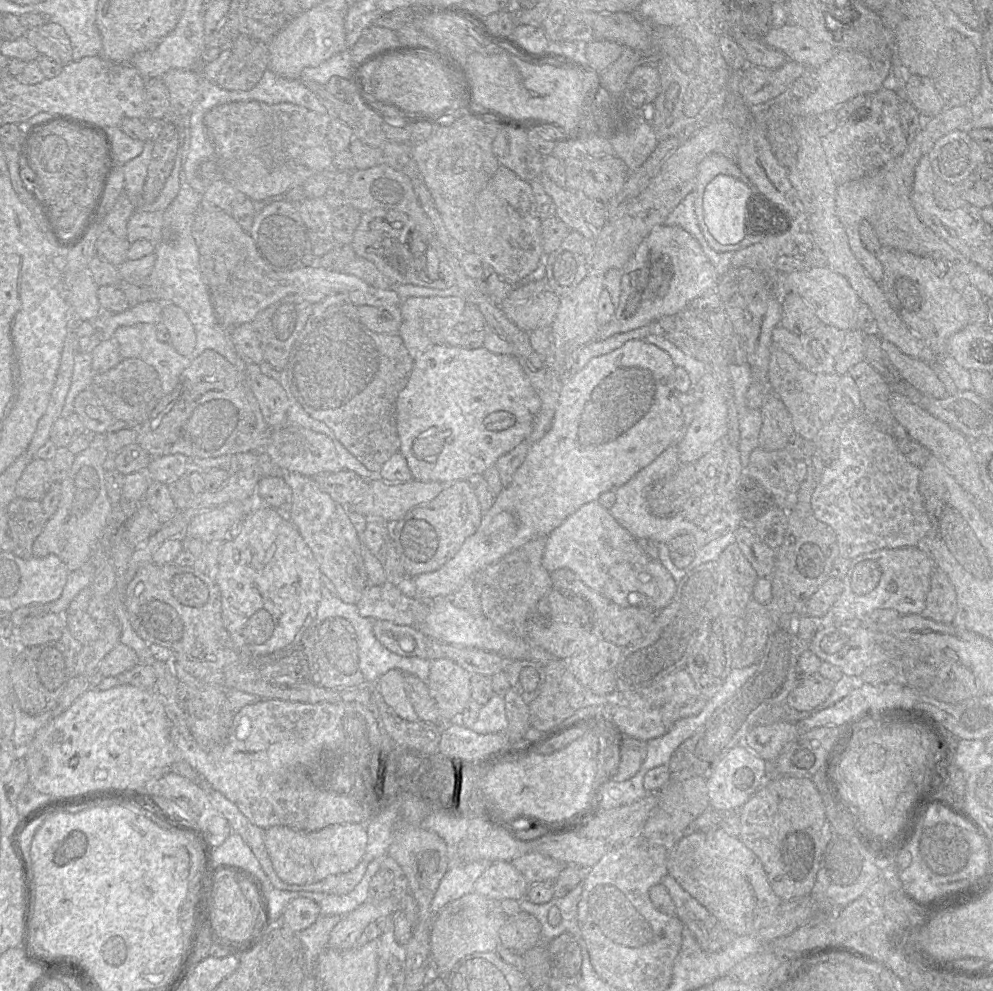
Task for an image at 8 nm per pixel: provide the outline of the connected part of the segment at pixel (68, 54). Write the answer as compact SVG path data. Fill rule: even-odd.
M50 22L28 29L24 36L39 54L47 56L60 66L74 62L70 39L59 24Z

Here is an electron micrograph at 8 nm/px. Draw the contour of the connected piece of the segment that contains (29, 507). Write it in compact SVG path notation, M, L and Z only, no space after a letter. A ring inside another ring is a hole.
M15 497L7 505L7 522L14 542L12 553L22 559L31 558L33 543L49 518L40 501Z

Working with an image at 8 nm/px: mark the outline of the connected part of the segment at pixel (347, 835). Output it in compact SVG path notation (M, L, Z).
M335 824L318 831L272 826L265 829L264 842L278 877L287 884L305 885L348 872L359 864L367 845L365 824Z

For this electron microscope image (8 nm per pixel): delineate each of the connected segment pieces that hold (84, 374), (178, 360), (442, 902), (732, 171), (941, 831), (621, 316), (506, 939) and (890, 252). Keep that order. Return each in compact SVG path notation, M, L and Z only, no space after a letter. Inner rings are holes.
M78 352L75 356L71 385L67 393L61 416L67 418L74 412L74 400L77 395L91 387L96 373L92 369L92 354Z
M155 324L122 326L113 337L119 343L122 360L138 358L155 368L164 395L174 390L181 373L192 362L189 357L180 355L170 343L158 340Z
M449 848L449 866L433 897L431 910L439 913L448 903L474 892L474 884L491 864L489 861L465 863L455 849Z
M710 154L699 165L696 177L695 214L698 223L703 218L703 194L708 184L719 174L730 175L749 183L748 178L741 172L736 158L727 158L722 154Z
M939 823L925 828L919 850L927 866L938 875L960 871L969 859L969 844L961 829L954 824Z
M661 224L656 226L639 244L623 268L620 301L613 319L600 327L595 339L605 340L613 335L628 332L658 321L664 316L682 313L689 304L707 290L715 288L719 275L705 255L698 240L679 226Z
M521 911L506 918L499 932L499 944L511 953L523 956L541 942L541 931L538 919Z
M867 220L861 222L860 237L864 246L875 253L883 265L884 275L880 286L894 310L939 359L948 355L950 337L970 323L969 307L962 293L951 285L955 276L953 268L942 259L919 256L883 245Z

